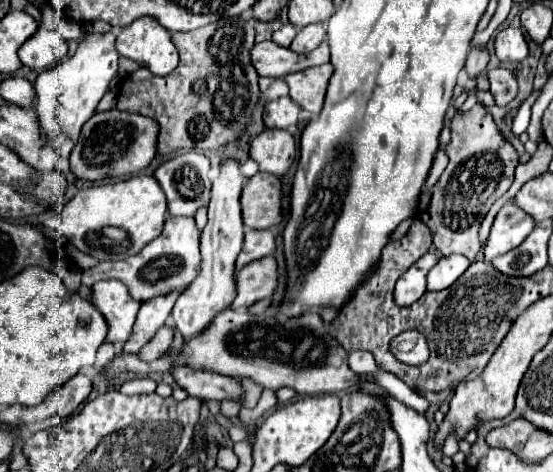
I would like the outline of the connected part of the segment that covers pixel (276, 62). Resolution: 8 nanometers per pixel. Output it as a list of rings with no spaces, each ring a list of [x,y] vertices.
[[[273,41],[255,43],[251,49],[251,63],[261,77],[285,77],[313,65],[329,63],[329,45],[323,41],[315,51],[297,55],[287,47],[279,47]]]

